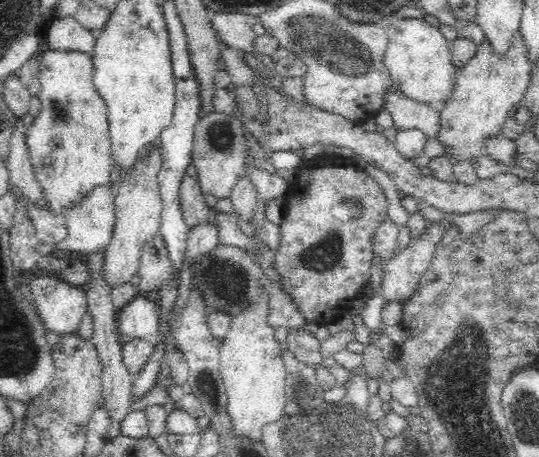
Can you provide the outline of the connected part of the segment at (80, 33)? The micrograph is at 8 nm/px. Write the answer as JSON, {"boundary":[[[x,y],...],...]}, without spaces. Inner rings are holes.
{"boundary":[[[75,17],[56,19],[45,33],[43,45],[56,51],[77,51],[92,55],[96,39],[90,30],[76,22]]]}

